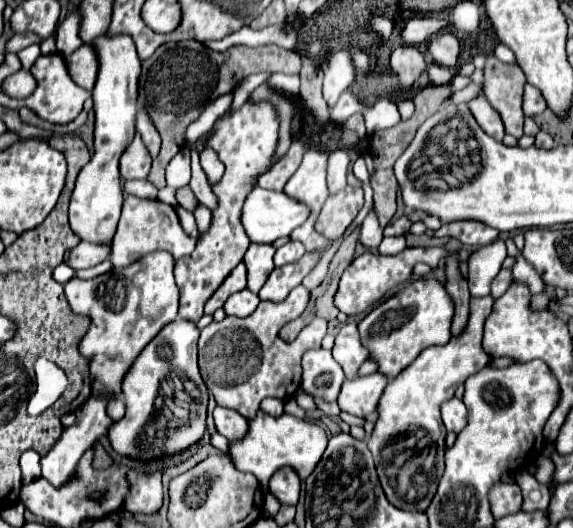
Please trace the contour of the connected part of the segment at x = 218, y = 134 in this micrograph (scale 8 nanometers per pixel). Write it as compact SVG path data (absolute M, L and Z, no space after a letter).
M245 102L237 112L221 118L215 124L213 138L207 142L207 146L219 154L221 162L225 164L225 174L213 186L213 192L219 198L219 208L213 212L209 234L205 234L205 238L199 238L193 254L177 260L175 264L175 278L181 290L181 298L179 298L181 320L189 320L197 324L199 318L203 316L203 304L207 302L207 298L219 288L219 284L229 276L229 272L243 260L243 254L251 242L241 226L241 202L245 200L245 194L249 194L249 190L255 186L255 178L265 170L269 170L275 144L277 144L277 130L279 130L279 120L269 102L259 102L259 104Z

